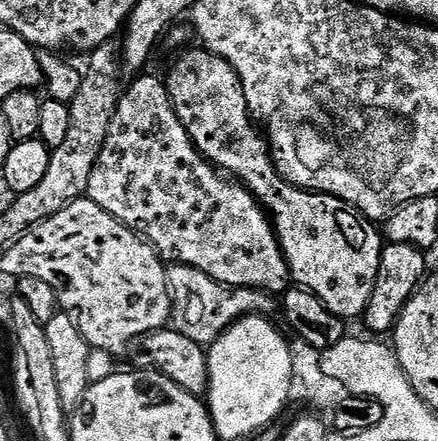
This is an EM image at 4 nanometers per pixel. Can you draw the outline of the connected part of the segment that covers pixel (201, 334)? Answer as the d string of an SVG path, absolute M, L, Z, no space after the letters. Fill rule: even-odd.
M169 264L167 270L168 294L172 296L173 307L171 324L186 339L194 339L194 343L211 347L235 321L271 314L273 298L259 289L234 289L189 265Z

